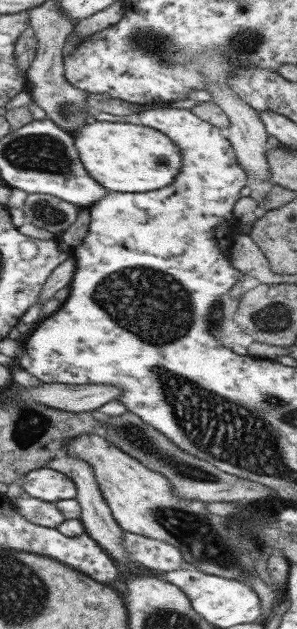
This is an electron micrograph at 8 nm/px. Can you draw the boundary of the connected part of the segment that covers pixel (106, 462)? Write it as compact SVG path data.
M103 433L76 435L65 442L65 447L67 454L85 460L92 467L102 497L114 520L125 532L172 543L180 550L185 562L196 564L208 574L220 574L242 582L242 578L254 572L259 554L251 544L241 541L237 531L230 527L228 517L209 513L204 502L176 497L165 476L150 470L109 443Z

